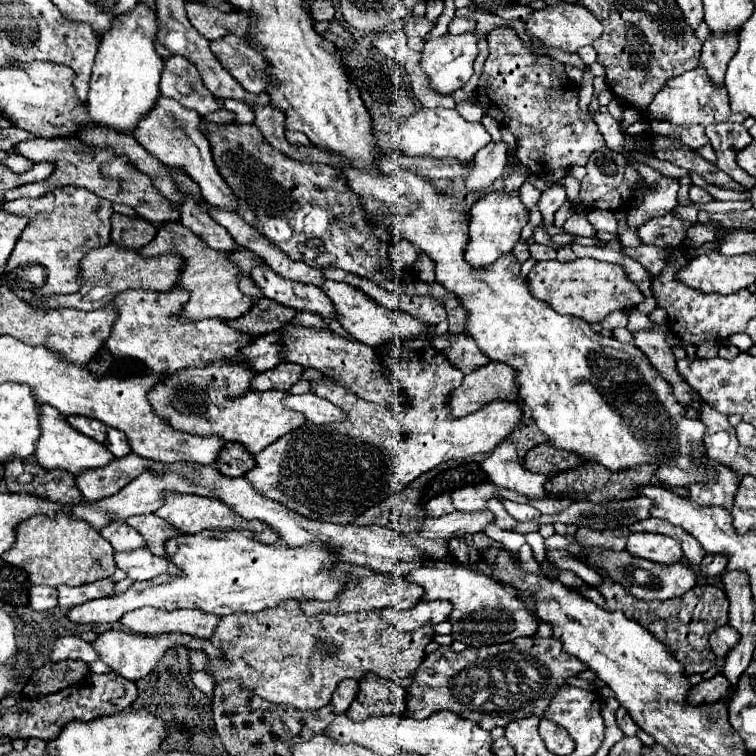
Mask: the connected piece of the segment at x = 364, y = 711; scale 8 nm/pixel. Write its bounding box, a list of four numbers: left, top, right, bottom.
[346,673,406,719]

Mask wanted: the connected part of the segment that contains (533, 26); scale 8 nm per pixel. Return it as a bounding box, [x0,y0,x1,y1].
[526,3,602,53]

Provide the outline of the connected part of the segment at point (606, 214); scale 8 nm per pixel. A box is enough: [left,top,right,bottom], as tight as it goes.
[586,209,618,233]

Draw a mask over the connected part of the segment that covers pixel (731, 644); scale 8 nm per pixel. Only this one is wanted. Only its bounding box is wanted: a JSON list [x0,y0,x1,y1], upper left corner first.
[710,625,740,659]

